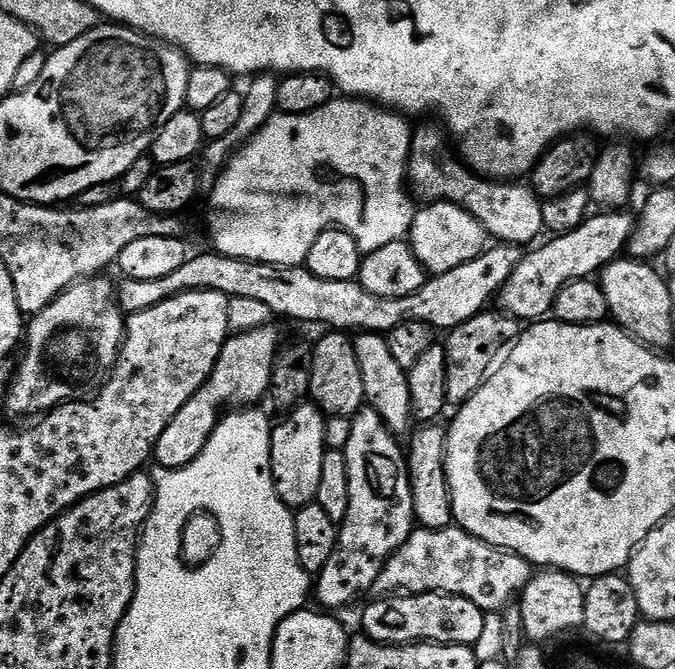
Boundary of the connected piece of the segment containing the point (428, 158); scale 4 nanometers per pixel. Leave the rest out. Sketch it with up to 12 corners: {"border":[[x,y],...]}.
{"border":[[437,128],[413,131],[406,173],[420,202],[462,206],[493,241],[545,231],[524,182],[477,176]]}

